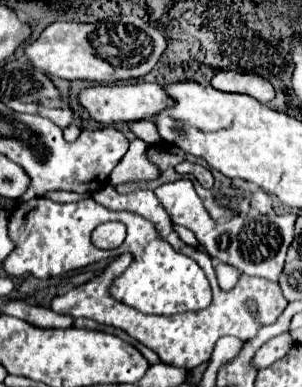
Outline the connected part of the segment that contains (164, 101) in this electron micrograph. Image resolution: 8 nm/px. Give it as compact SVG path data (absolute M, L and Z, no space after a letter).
M132 83L132 85L96 85L82 89L80 103L86 107L90 117L102 125L110 123L132 123L142 119L152 119L160 111L174 105L172 97L158 83Z

